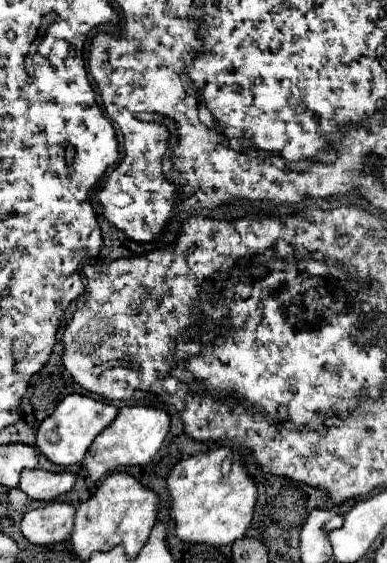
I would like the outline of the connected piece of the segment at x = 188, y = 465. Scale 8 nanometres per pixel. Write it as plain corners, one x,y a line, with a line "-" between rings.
217,447
209,453
191,455
179,461
169,479
167,489
173,499
171,517
175,519
175,535
189,543
229,545
245,537
251,523
257,487
245,469
245,459
231,447

